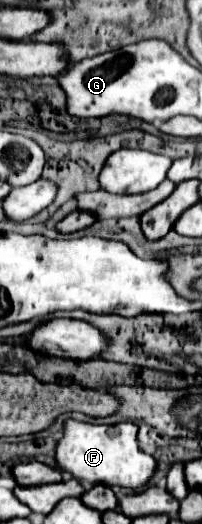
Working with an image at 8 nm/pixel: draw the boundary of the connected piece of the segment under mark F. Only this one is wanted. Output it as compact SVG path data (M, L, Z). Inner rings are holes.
M68 420L64 424L64 438L56 446L56 460L60 468L70 472L76 480L138 490L144 488L154 476L156 460L140 450L136 434L138 434L138 426L134 422L98 426L98 424Z

